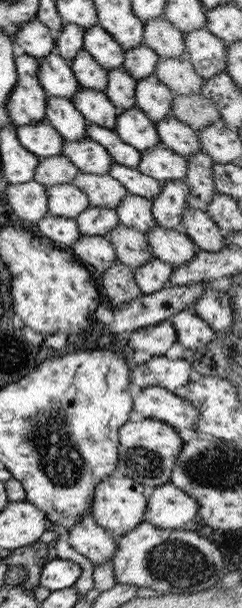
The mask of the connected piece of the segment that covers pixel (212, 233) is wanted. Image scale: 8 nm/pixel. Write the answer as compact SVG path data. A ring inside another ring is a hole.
M186 208L186 212L182 212L180 229L198 250L218 252L224 246L225 233L212 223L205 212L200 210Z

